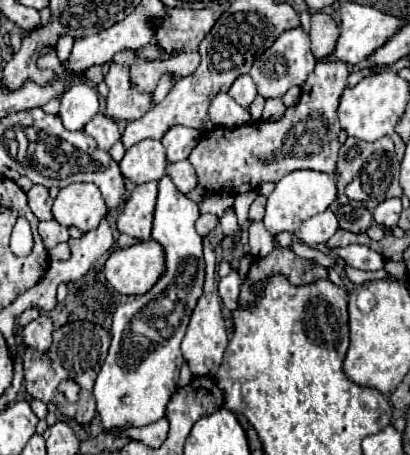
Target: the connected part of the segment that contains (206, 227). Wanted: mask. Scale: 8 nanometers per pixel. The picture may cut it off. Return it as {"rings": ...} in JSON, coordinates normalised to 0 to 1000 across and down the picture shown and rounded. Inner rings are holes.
{"rings":[[[493,470],[483,479],[483,488],[478,488],[478,505],[483,505],[488,519],[502,519],[527,492],[532,492],[532,475],[522,475],[522,470]]]}

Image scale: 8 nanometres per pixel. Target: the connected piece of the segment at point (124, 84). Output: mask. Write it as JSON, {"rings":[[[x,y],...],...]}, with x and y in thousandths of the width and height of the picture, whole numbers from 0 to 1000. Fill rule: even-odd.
{"rings":[[[268,141],[268,154],[254,171],[254,180],[263,185],[268,202],[259,211],[259,251],[293,268],[322,268],[346,259],[371,233],[366,233],[366,207],[346,207],[337,202],[312,171],[312,158],[288,145],[288,141]]]}

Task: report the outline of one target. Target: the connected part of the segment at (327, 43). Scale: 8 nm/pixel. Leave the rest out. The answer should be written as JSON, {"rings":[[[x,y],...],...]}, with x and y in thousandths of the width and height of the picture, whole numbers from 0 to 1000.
{"rings":[[[766,26],[761,31],[761,57],[756,57],[756,88],[761,88],[761,119],[771,127],[800,123],[824,88],[824,53],[815,40],[795,26]]]}

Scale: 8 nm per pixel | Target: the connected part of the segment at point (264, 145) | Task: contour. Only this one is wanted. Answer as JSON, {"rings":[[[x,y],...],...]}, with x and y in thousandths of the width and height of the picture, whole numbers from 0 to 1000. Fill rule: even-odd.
{"rings":[[[776,136],[737,189],[732,224],[698,242],[678,268],[624,268],[585,281],[522,281],[493,295],[459,352],[478,369],[483,409],[502,422],[610,422],[644,400],[678,400],[717,374],[776,374],[815,382],[824,352],[824,220],[849,180],[839,136]]]}

